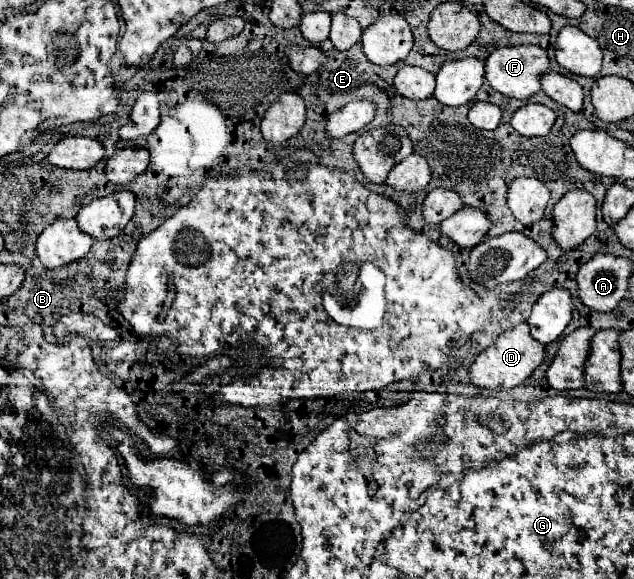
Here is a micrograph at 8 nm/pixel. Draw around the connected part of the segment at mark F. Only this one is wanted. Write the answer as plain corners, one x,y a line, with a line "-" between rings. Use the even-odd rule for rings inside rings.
502,46
492,50
486,60
486,80
490,86
510,98
526,100
540,92
540,78
550,70
550,58
540,46

